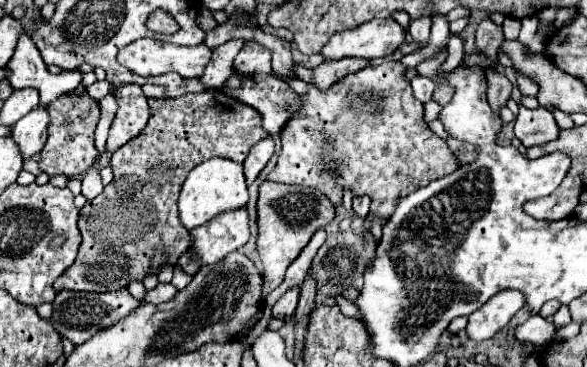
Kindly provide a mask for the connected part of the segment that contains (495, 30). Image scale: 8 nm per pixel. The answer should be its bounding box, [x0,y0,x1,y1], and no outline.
[475,17,503,63]

